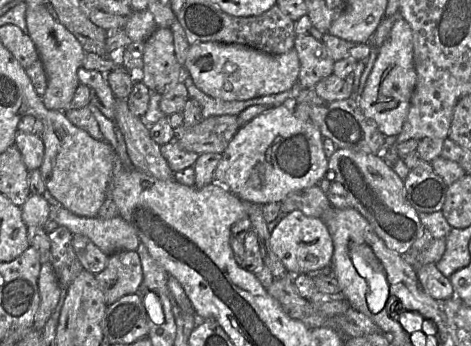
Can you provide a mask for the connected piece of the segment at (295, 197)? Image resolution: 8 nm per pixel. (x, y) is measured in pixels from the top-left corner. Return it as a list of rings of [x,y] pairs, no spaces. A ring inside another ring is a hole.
[[[318,184],[292,192],[281,201],[281,210],[285,213],[300,210],[324,222],[330,207],[332,205]]]

